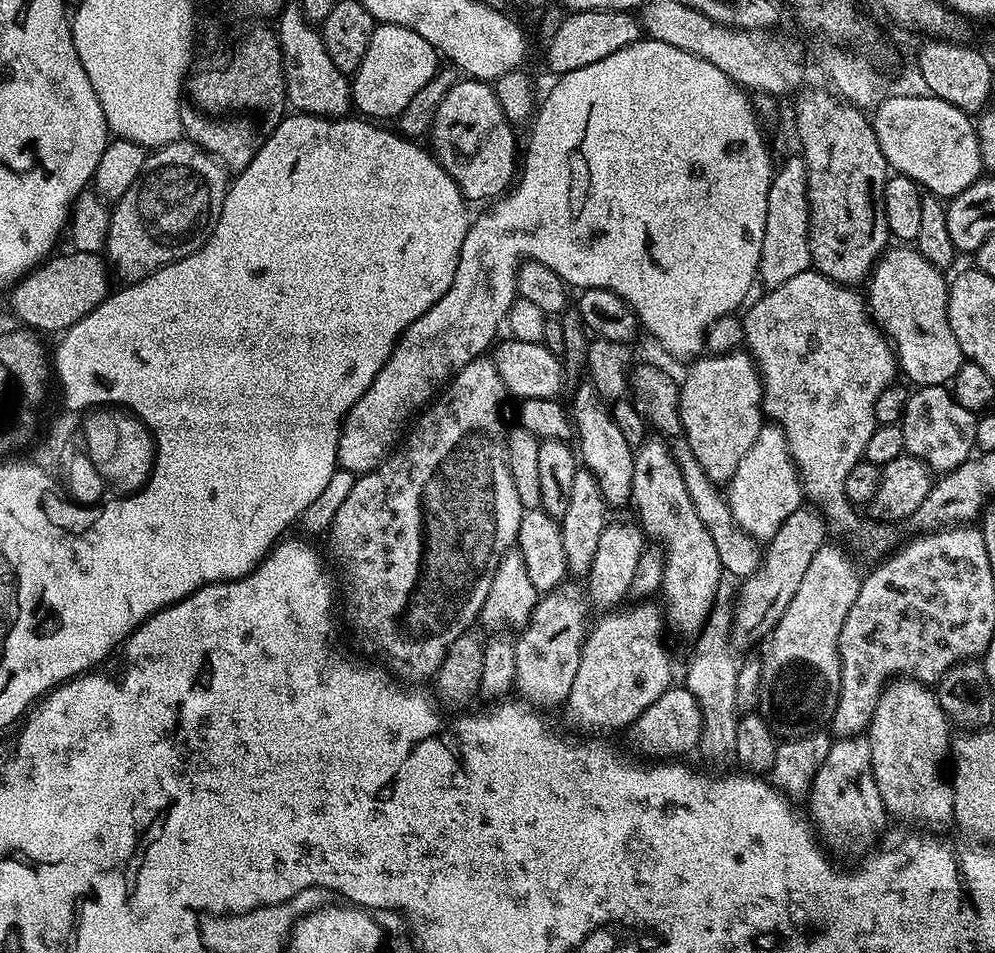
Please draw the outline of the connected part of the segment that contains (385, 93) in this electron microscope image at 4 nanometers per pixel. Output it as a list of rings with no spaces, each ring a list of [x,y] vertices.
[[[380,24],[370,38],[370,46],[366,46],[366,58],[362,58],[358,70],[350,76],[355,111],[376,122],[388,122],[399,116],[402,110],[406,110],[410,98],[414,98],[414,94],[434,78],[438,71],[436,60],[436,49],[426,42],[426,38],[414,34],[414,30]]]

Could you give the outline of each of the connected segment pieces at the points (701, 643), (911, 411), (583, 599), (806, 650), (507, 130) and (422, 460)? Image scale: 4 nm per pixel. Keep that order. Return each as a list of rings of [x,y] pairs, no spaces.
[[[717,602],[712,606],[712,613],[708,616],[704,627],[695,637],[696,645],[692,648],[692,657],[688,660],[688,673],[683,683],[694,694],[704,719],[698,752],[708,760],[733,759],[736,751],[736,721],[738,709],[736,707],[736,670],[738,667],[737,653],[730,639],[732,635],[731,603]]]
[[[945,385],[919,387],[914,391],[908,397],[900,421],[905,453],[919,458],[935,473],[951,472],[973,455],[979,417],[954,399]]]
[[[583,583],[559,584],[552,592],[545,592],[537,599],[536,609],[532,612],[527,624],[523,625],[520,637],[514,640],[516,646],[516,683],[515,691],[521,701],[527,702],[537,710],[543,708],[559,709],[567,701],[570,686],[574,686],[574,674],[578,674],[578,662],[582,654],[585,635],[590,627],[587,620],[590,613],[589,597]]]
[[[832,542],[824,543],[809,563],[790,606],[786,606],[782,618],[763,645],[764,656],[759,657],[760,678],[770,678],[774,666],[788,662],[790,658],[816,660],[828,648],[826,644],[838,644],[842,622],[846,622],[846,614],[858,596],[861,579],[861,573],[858,574],[855,564],[840,547]]]
[[[471,78],[457,79],[444,95],[432,120],[430,151],[454,178],[469,202],[492,202],[513,187],[518,174],[517,129],[506,118],[491,83]]]
[[[481,358],[469,362],[419,413],[418,419],[403,437],[402,447],[393,451],[371,472],[365,472],[356,479],[354,490],[350,490],[350,494],[344,496],[343,502],[336,505],[336,513],[330,521],[329,528],[332,529],[328,532],[328,548],[348,579],[348,620],[352,623],[353,630],[385,660],[383,663],[387,671],[397,677],[400,675],[401,681],[435,677],[446,658],[448,648],[454,646],[454,642],[458,642],[458,638],[475,625],[472,623],[480,620],[486,594],[490,594],[490,582],[494,582],[494,570],[498,570],[500,559],[515,545],[518,526],[526,509],[522,502],[518,502],[518,490],[514,490],[514,478],[508,469],[506,423],[504,424],[504,416],[500,413],[500,403],[503,402],[504,396],[506,397],[504,383],[491,359]]]

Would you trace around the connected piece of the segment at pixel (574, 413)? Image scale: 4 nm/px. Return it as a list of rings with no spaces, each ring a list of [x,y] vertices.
[[[581,382],[571,393],[570,415],[574,423],[574,436],[580,439],[578,456],[583,467],[588,469],[594,478],[598,478],[598,486],[608,506],[614,504],[627,505],[632,498],[632,479],[634,478],[634,448],[626,442],[622,430],[616,424],[609,405],[601,400],[596,385]]]

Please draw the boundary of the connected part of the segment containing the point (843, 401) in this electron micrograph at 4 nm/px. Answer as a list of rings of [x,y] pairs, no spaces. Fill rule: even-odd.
[[[815,270],[794,274],[790,282],[782,282],[763,294],[761,300],[753,299],[747,305],[748,313],[743,313],[742,319],[746,351],[760,372],[760,384],[764,388],[762,407],[765,417],[784,432],[807,503],[824,517],[833,533],[845,532],[870,555],[883,557],[897,543],[896,532],[892,529],[895,527],[868,518],[859,520],[852,513],[854,505],[844,492],[844,483],[853,466],[848,456],[863,457],[866,442],[870,442],[870,434],[876,429],[878,396],[897,383],[898,365],[892,345],[876,327],[861,293],[859,296],[851,287],[836,284]]]

